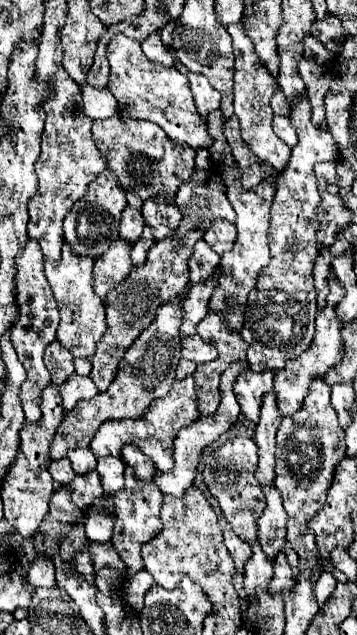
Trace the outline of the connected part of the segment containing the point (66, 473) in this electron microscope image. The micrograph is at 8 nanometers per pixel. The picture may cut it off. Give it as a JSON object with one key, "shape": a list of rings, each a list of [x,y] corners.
{"shape":[[[61,458],[49,464],[49,472],[57,484],[69,484],[75,478],[75,472],[71,468],[69,458]]]}

